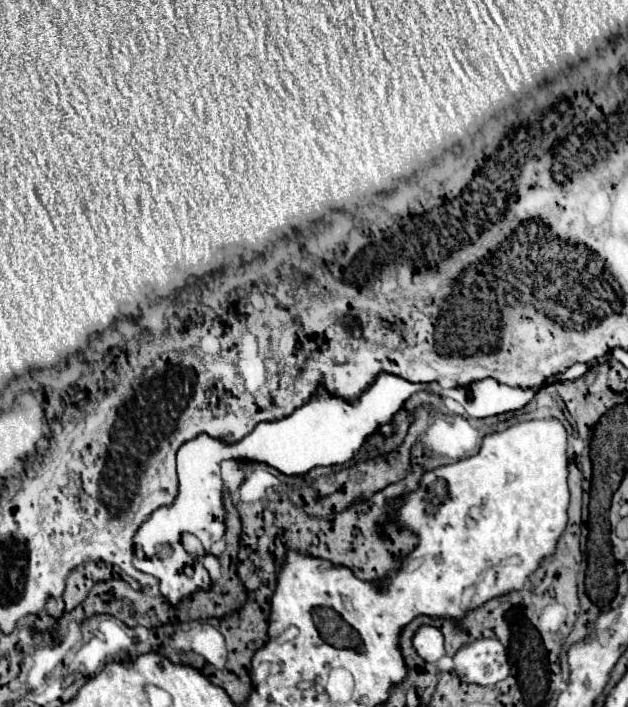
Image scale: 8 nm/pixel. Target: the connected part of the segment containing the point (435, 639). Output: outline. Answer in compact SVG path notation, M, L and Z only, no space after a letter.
M423 626L417 630L415 638L413 638L413 646L417 650L417 654L425 660L425 662L437 662L439 658L445 656L443 650L443 636L437 628L433 626Z

